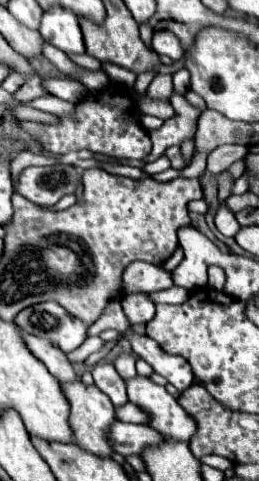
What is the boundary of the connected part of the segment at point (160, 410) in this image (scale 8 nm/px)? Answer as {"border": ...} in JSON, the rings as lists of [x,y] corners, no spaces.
{"border":[[[145,376],[129,378],[125,384],[129,400],[151,414],[151,426],[157,432],[167,434],[175,440],[191,440],[195,434],[195,422],[177,404],[177,398],[165,390],[165,386],[157,386]]]}

